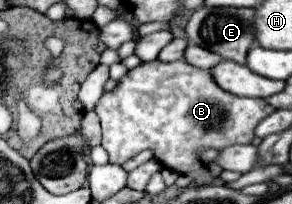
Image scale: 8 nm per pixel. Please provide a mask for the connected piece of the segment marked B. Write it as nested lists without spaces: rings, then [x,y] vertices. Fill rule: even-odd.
[[[184,59],[162,63],[162,61],[150,61],[142,63],[134,69],[130,69],[116,85],[114,91],[104,93],[98,101],[94,113],[98,113],[102,123],[102,147],[110,155],[110,163],[122,165],[124,161],[132,159],[144,149],[152,149],[154,155],[172,171],[176,173],[192,173],[196,175],[196,185],[200,183],[212,183],[212,177],[202,173],[202,161],[196,155],[198,147],[214,147],[224,149],[228,145],[236,143],[250,143],[254,139],[254,127],[262,117],[270,115],[274,107],[270,107],[264,99],[248,99],[248,97],[236,97],[232,93],[226,93],[214,85],[210,71],[202,71],[198,67],[188,65]]]

